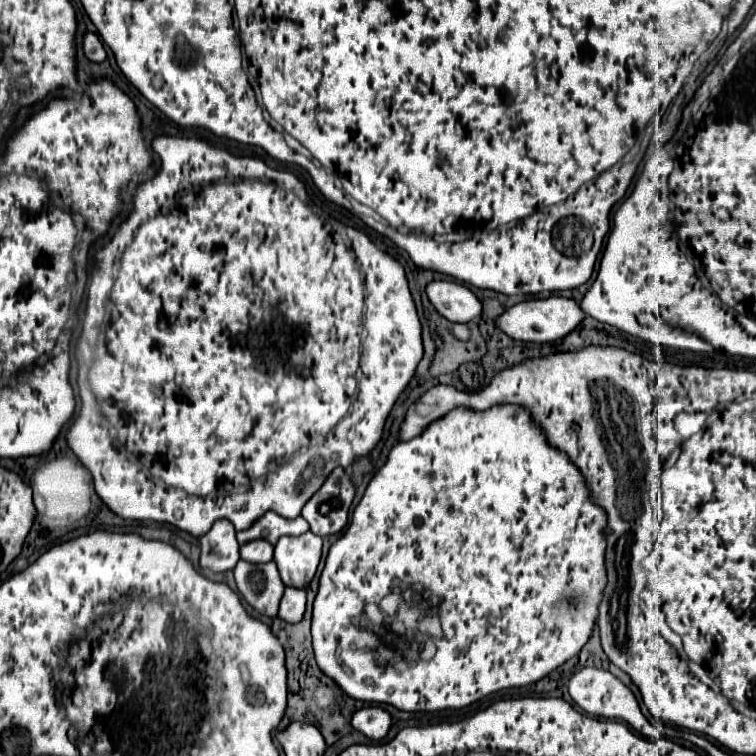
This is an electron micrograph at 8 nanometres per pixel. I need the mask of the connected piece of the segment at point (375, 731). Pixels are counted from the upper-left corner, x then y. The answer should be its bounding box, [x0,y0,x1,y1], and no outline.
[351,707,391,741]

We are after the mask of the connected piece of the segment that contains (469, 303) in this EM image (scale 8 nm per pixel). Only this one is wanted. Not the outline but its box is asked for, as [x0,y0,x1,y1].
[425,279,481,323]

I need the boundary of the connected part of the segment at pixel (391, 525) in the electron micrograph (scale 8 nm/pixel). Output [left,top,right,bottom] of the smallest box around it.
[311,405,607,713]

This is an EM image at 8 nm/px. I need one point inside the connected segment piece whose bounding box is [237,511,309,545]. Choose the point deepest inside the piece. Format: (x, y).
(271, 526)

